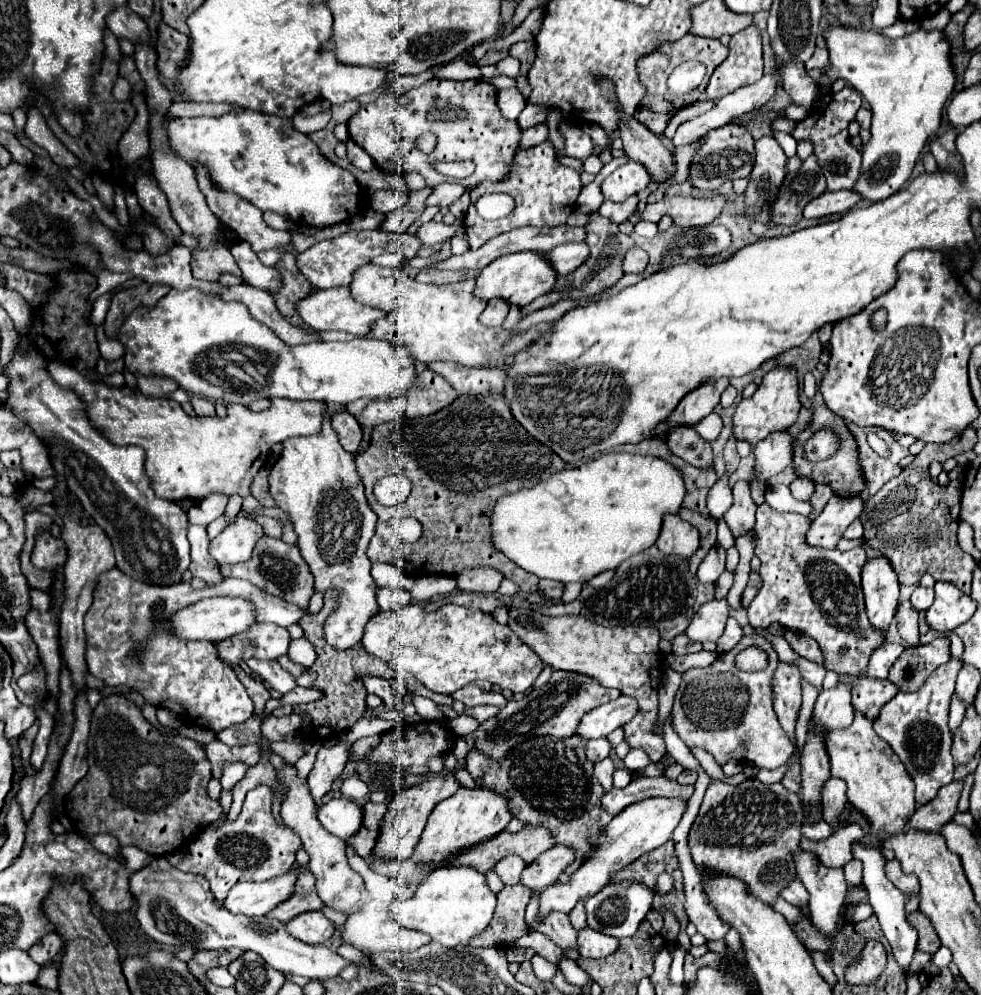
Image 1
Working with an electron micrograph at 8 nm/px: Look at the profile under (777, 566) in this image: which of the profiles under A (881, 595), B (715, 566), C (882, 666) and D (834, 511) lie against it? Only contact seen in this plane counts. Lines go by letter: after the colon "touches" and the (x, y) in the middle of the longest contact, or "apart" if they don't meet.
A: touches (864, 603)
B: apart
C: touches (871, 655)
D: touches (812, 545)

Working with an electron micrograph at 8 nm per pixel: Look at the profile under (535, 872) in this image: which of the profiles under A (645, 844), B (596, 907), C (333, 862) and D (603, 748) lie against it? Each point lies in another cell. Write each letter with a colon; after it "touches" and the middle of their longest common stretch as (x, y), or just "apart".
A: touches (549, 884)
B: apart
C: apart
D: apart

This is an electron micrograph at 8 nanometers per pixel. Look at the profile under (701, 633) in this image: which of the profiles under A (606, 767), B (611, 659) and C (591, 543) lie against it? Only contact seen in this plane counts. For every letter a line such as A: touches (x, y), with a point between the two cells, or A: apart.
A: apart
B: apart
C: apart

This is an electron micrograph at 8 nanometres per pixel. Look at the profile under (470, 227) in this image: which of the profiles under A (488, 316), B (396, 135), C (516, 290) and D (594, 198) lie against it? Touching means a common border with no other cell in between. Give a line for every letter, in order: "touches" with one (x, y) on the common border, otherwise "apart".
A: apart
B: touches (502, 177)
C: apart
D: touches (577, 197)

